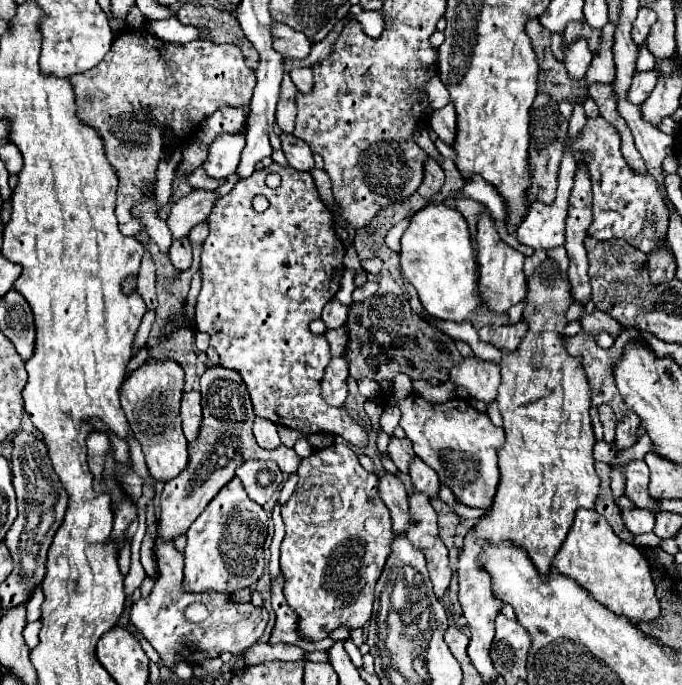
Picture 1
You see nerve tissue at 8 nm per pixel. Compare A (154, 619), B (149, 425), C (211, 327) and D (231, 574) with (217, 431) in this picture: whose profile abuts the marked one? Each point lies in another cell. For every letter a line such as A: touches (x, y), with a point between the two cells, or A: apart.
A: touches (165, 542)
B: touches (185, 465)
C: touches (244, 385)
D: touches (208, 503)

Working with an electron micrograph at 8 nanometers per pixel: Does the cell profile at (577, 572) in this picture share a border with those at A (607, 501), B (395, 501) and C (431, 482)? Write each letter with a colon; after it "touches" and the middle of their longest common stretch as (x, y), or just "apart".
A: touches (611, 527)
B: apart
C: apart

